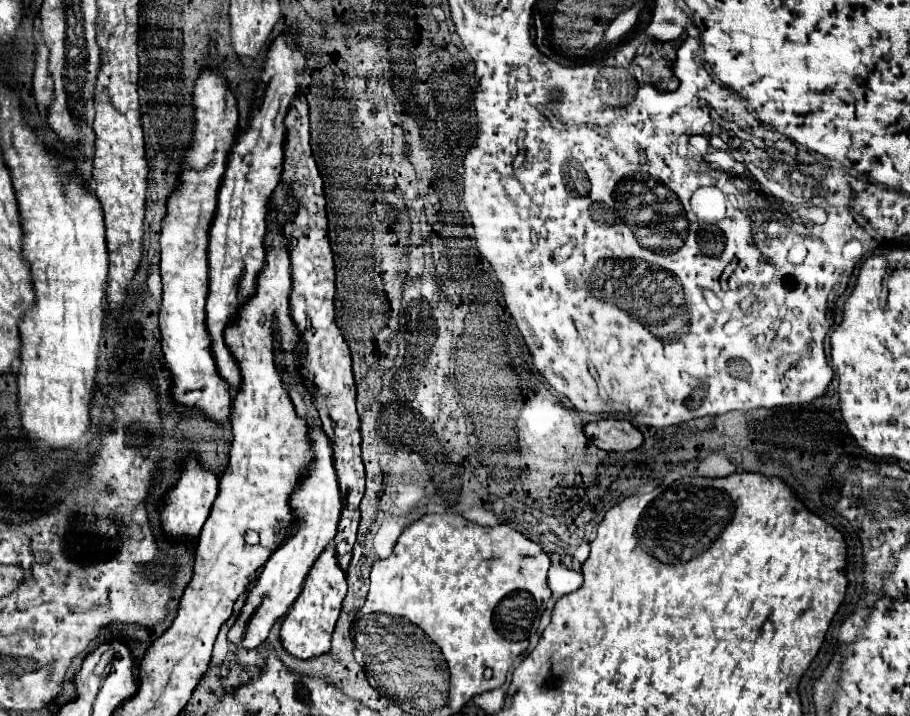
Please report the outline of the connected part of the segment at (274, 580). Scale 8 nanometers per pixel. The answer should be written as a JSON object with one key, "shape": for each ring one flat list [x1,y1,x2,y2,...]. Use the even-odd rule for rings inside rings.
{"shape":[[290,379,290,381,286,381,286,389,288,389,288,395,294,403,296,415,308,421,308,441,310,441,310,449,314,453,314,459,310,461,304,477,300,477,300,483,290,497,290,507,294,513,292,531,284,539,284,545,280,545,268,557,262,575,258,577,256,585,248,591,248,599,246,599,244,609,238,615,238,621,234,623,234,627,228,633,228,639,232,643,246,647,246,649,260,645,268,637,268,631,274,625,274,621,284,617,284,613,288,613,290,605,300,595,300,589,304,585,304,577,308,575,308,569,314,565,316,557,324,551,328,541,334,539,338,519,340,519,340,509,342,509,338,479,336,479,336,471,334,471,334,463,332,463,332,443,330,443,328,435,324,433,324,429,314,419,312,407,306,403,304,387,300,383,296,383,294,379]]}

